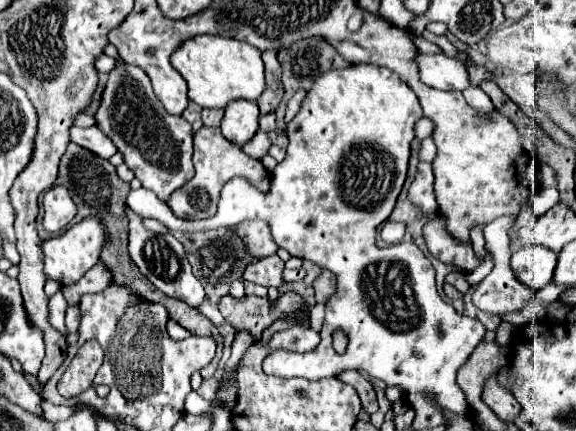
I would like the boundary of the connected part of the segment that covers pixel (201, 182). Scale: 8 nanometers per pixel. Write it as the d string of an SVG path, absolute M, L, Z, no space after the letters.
M202 127L194 135L194 167L196 167L196 175L184 187L176 189L168 199L168 207L172 209L172 213L182 219L204 219L214 215L220 199L220 191L224 183L228 183L228 177L244 175L260 191L268 191L270 185L270 173L264 169L264 165L258 159L244 155L240 147L224 139L220 129L214 127Z

